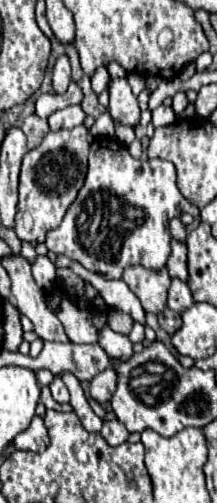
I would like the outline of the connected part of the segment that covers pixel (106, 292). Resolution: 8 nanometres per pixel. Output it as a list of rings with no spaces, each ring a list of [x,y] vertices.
[[[57,255],[57,267],[69,267],[73,269],[75,275],[79,275],[83,281],[91,283],[99,295],[103,297],[103,301],[113,307],[113,309],[121,309],[123,313],[129,313],[137,323],[145,325],[145,313],[143,307],[139,305],[139,299],[131,293],[131,289],[127,287],[125,281],[103,281],[103,277],[95,275],[95,273],[87,273],[87,269],[83,269],[83,265],[79,265],[77,261],[71,261],[63,255]]]

